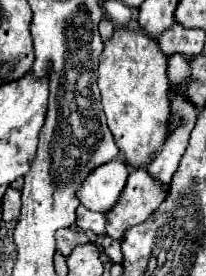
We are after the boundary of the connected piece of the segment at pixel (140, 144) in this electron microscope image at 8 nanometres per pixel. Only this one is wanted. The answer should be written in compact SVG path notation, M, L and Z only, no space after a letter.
M116 28L104 42L98 64L98 88L108 120L120 152L134 168L150 162L150 154L160 150L166 142L166 124L170 118L168 104L168 56L162 54L156 40L148 38L144 30Z

